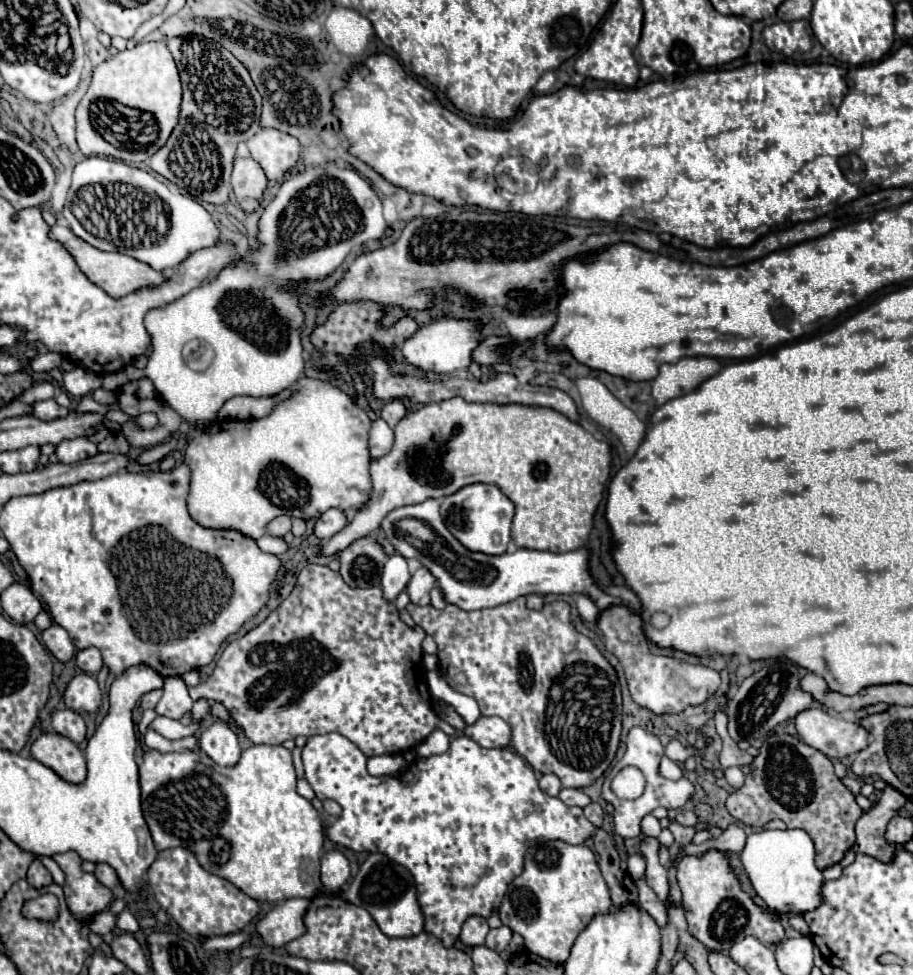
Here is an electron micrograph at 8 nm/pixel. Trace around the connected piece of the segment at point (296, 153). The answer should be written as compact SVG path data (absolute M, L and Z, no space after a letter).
M263 128L247 140L247 148L251 158L265 170L267 178L277 182L297 166L301 156L301 144L297 138L271 128Z

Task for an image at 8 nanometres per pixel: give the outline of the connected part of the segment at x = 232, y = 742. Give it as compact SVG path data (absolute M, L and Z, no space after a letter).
M215 720L213 724L205 726L199 736L199 746L219 766L235 766L241 756L239 738L223 720Z

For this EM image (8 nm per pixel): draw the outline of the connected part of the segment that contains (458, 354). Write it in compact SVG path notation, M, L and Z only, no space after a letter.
M433 320L429 326L421 326L409 340L403 343L403 356L405 362L417 366L423 372L435 372L435 374L453 374L457 370L467 370L471 364L471 350L475 348L475 342L479 342L481 332L477 332L475 322L467 320Z

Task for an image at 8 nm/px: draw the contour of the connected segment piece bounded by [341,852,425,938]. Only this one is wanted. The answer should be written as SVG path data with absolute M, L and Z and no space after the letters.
M379 852L369 854L365 858L365 862L359 866L357 876L353 878L353 882L341 896L355 906L359 904L365 906L371 912L371 916L375 918L375 922L379 924L379 928L383 930L383 934L391 938L417 936L425 928L425 918L417 902L417 888L415 888L411 872L405 866L389 860L387 856Z

